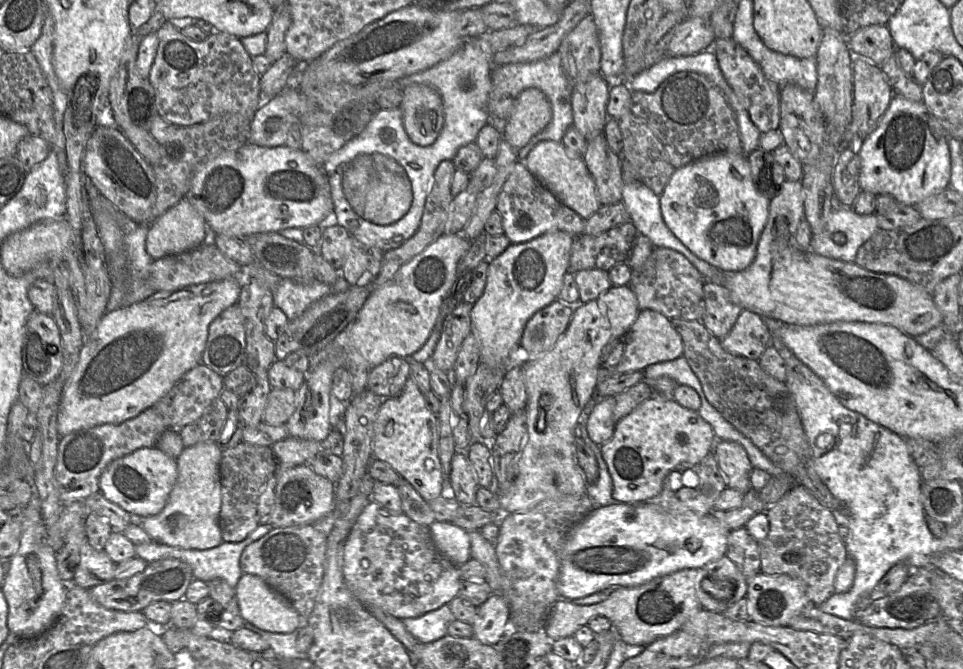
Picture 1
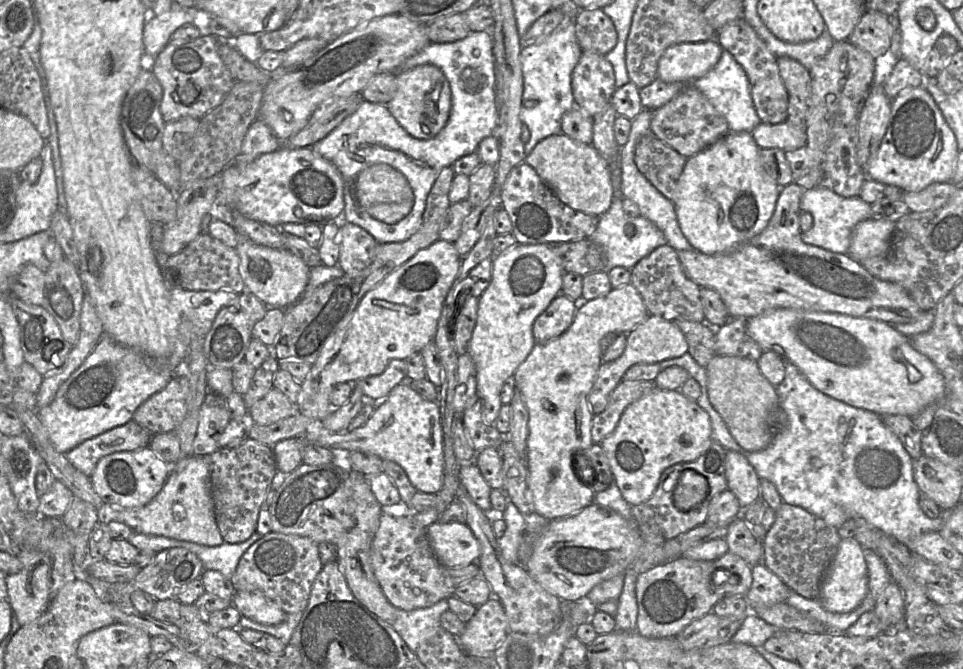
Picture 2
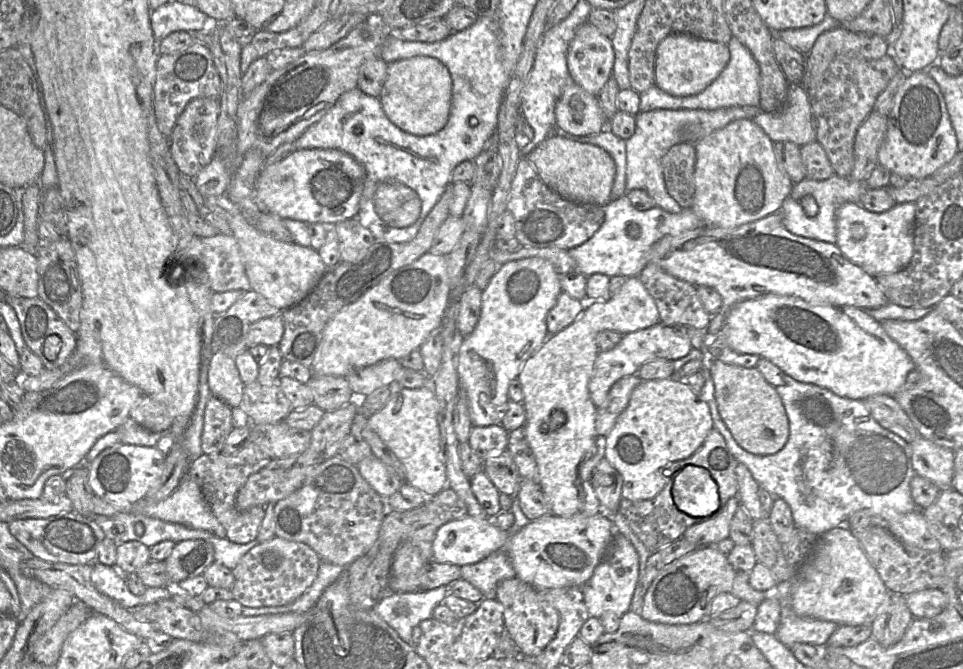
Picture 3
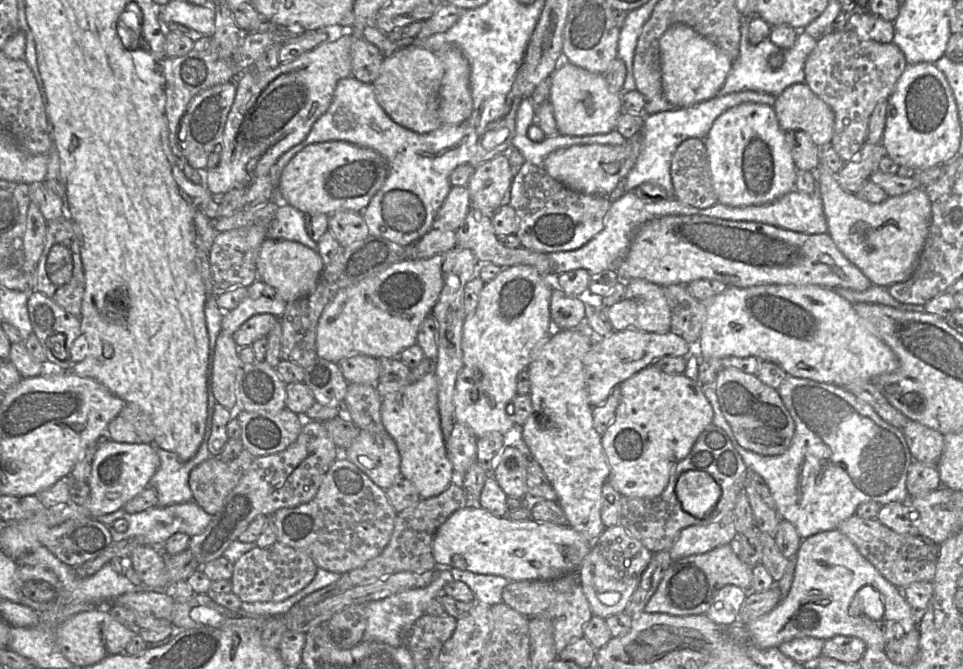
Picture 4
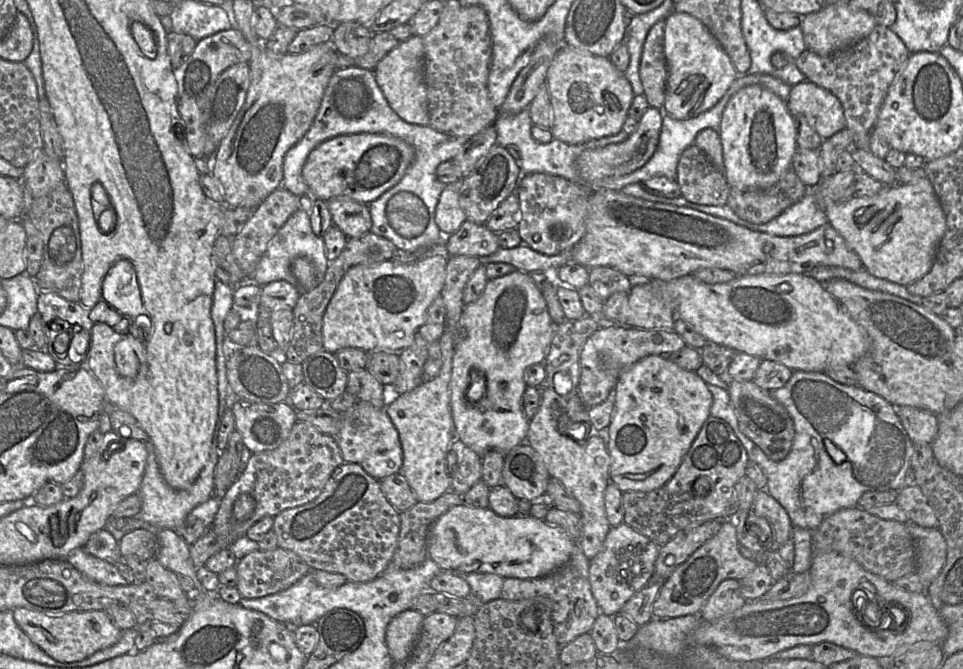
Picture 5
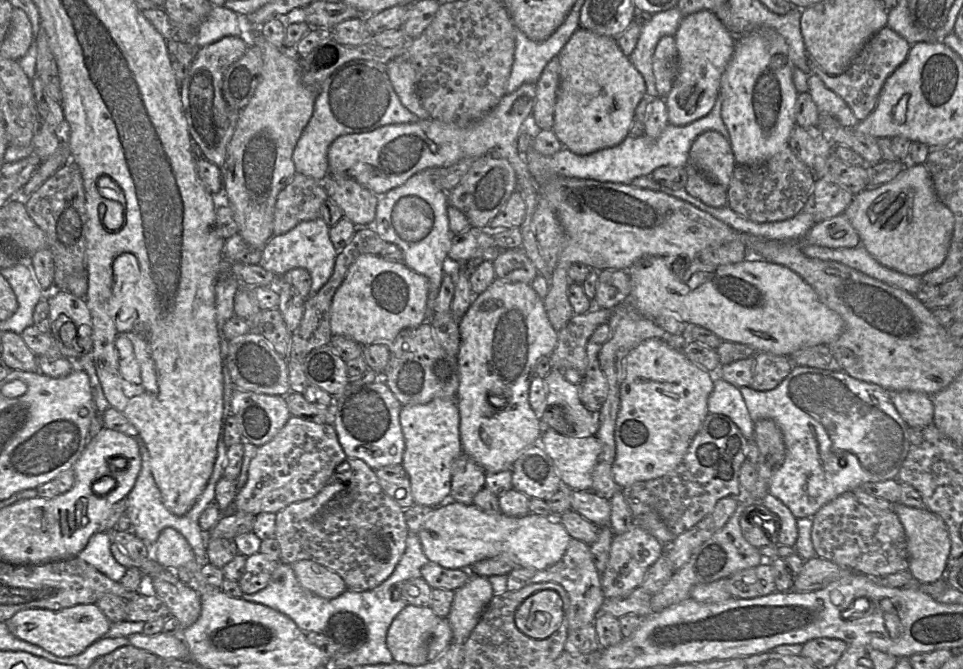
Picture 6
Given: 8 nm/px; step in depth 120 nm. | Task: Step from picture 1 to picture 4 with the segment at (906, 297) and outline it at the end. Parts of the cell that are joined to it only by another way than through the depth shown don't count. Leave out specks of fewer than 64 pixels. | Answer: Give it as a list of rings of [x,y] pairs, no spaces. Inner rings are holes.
[[[667,215],[641,225],[617,272],[624,281],[645,279],[660,286],[688,285],[694,280],[710,279],[738,288],[770,284],[818,285],[861,292],[872,285],[860,269],[842,254],[829,233],[805,234],[765,223],[730,221],[701,215]]]

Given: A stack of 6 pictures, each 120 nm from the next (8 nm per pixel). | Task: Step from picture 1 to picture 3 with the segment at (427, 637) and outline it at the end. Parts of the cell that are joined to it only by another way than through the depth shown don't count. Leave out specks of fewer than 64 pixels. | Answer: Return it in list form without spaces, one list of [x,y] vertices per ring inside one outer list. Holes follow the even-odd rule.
[[[448,586],[407,593],[386,593],[371,608],[400,638],[412,645],[413,629],[423,620],[433,617],[434,608],[443,603]]]

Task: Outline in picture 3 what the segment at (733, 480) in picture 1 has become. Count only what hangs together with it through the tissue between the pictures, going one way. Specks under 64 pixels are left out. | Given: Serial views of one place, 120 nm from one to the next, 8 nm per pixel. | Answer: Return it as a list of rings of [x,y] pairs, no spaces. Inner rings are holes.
[[[738,463],[735,472],[738,481],[737,497],[740,505],[753,520],[767,519],[767,514],[760,502],[759,484],[748,467],[743,463]]]

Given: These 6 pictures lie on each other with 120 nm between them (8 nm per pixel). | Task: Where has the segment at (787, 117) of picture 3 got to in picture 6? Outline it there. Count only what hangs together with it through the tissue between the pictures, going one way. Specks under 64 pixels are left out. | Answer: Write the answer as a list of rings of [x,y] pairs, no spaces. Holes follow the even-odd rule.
[[[808,75],[807,86],[807,92],[811,95],[819,113],[831,115],[843,126],[854,127],[859,124],[846,102],[828,89],[818,76]]]

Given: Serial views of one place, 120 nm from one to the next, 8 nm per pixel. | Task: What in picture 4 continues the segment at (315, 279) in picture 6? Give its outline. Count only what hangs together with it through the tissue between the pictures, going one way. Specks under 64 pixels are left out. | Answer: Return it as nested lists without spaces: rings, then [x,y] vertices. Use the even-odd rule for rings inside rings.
[[[282,202],[279,204],[275,218],[268,227],[267,238],[298,242],[314,251],[317,251],[318,248],[317,243],[306,232],[305,214]]]

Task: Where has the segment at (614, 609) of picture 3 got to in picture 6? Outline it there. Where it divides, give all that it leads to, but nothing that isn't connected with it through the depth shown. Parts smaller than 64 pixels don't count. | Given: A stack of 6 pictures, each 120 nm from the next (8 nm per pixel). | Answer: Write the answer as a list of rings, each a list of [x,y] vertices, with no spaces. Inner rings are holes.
[[[634,524],[627,532],[614,535],[606,570],[601,575],[601,586],[605,598],[623,597],[638,588],[648,569],[664,553],[665,545],[640,526]]]

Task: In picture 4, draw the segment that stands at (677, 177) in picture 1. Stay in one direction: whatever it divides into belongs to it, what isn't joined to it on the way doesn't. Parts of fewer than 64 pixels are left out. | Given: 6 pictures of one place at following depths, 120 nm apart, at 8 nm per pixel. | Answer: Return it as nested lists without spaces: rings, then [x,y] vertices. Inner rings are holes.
[[[746,102],[726,110],[704,139],[718,203],[763,205],[795,189],[797,168],[772,106]]]

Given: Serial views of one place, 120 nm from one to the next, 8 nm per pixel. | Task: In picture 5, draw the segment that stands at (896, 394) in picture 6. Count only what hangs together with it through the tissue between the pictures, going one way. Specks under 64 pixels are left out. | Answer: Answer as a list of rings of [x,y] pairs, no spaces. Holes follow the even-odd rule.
[[[896,407],[900,421],[914,444],[930,445],[938,433],[937,415],[918,408]]]

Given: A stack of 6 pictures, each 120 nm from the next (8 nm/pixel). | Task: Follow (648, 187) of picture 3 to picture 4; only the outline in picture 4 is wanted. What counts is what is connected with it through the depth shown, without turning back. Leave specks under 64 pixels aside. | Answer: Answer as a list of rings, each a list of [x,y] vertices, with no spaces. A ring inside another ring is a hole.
[[[746,90],[730,93],[686,108],[676,108],[660,111],[644,117],[641,134],[641,150],[637,161],[625,178],[625,190],[633,191],[642,183],[652,183],[662,187],[669,198],[674,198],[674,188],[671,178],[671,161],[677,147],[689,138],[705,139],[717,118],[726,110],[742,103],[752,102],[773,106],[776,96]]]

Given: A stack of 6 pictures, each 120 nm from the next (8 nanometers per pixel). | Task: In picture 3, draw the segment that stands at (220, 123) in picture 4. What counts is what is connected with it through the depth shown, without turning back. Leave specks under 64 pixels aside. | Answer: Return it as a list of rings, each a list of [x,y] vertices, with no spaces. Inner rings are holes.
[[[196,98],[180,114],[169,137],[172,158],[181,174],[195,177],[215,155],[219,100]]]

